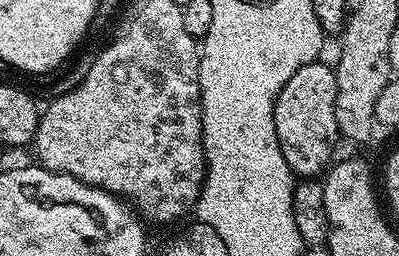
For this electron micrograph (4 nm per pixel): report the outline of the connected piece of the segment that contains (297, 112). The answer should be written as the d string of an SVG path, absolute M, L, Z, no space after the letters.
M318 59L310 65L299 67L273 103L273 123L283 159L301 179L313 179L326 172L330 164L332 145L339 138L335 123L335 79L337 74L332 64L324 65Z

